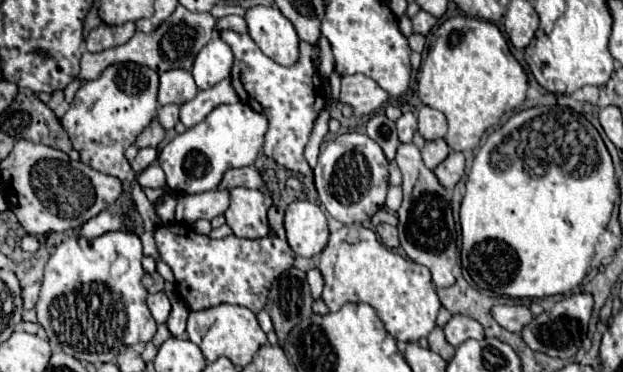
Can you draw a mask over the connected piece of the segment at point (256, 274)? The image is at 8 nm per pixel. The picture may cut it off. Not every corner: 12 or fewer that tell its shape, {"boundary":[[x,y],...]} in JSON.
{"boundary":[[153,233],[189,311],[259,313],[293,267],[285,239]]}

